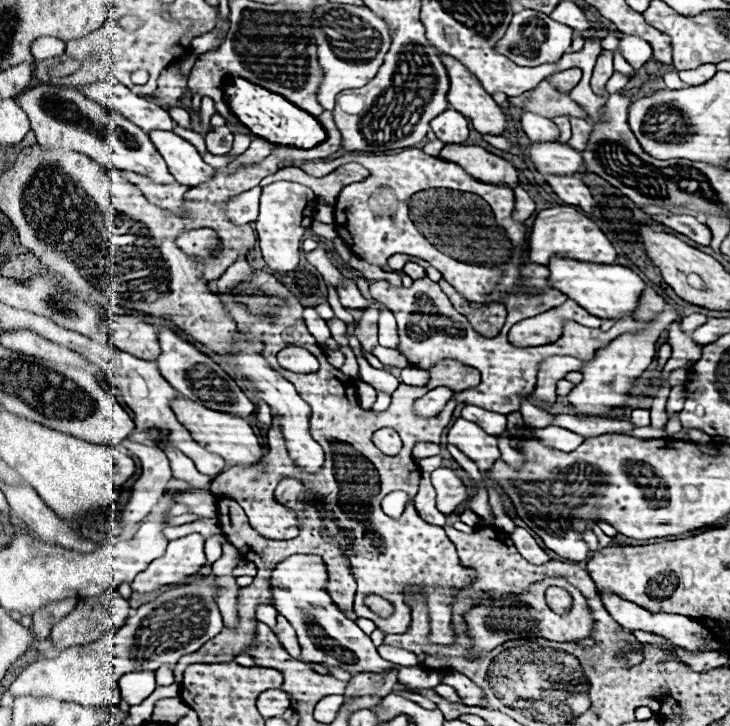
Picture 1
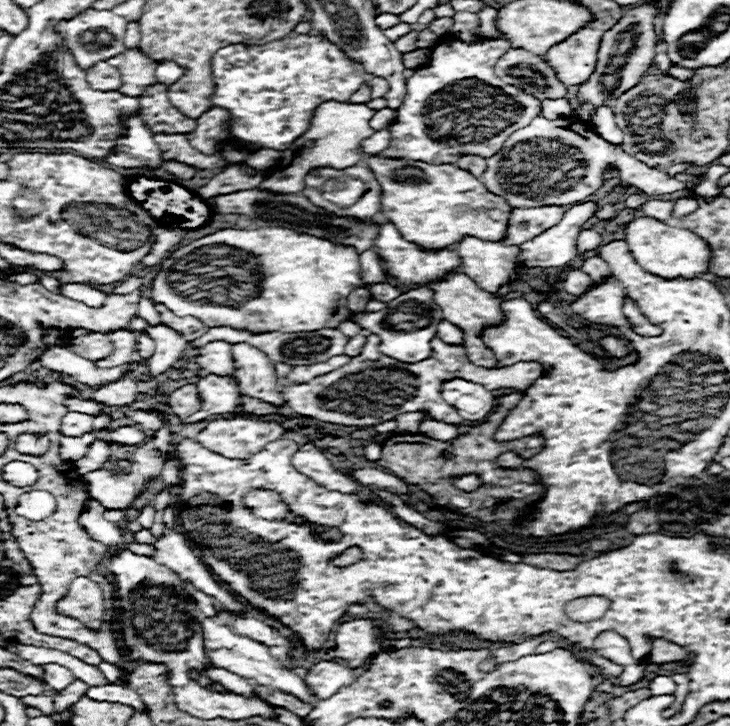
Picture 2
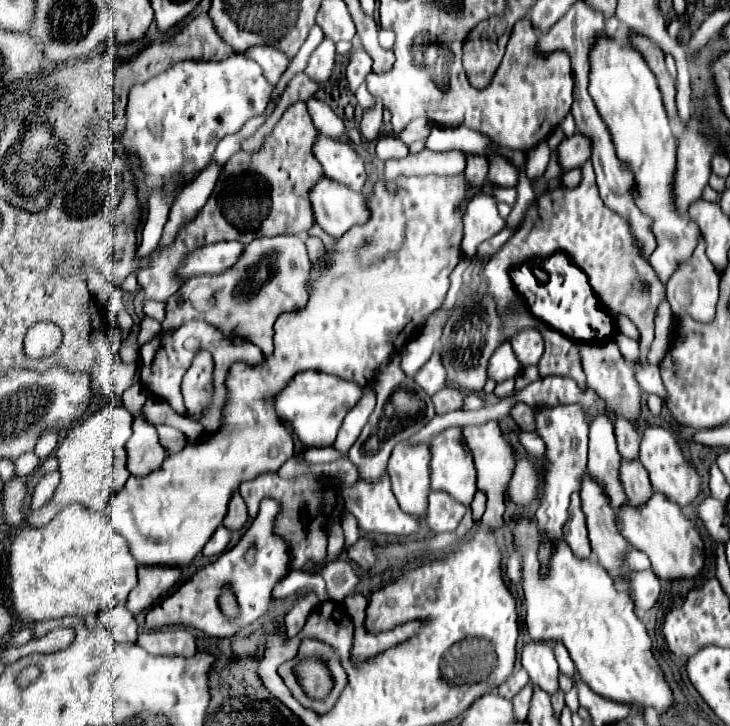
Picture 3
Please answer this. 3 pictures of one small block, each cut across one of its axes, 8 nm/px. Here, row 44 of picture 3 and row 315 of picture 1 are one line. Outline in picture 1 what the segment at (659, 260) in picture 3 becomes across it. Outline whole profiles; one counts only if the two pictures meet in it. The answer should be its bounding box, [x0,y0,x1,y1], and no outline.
[548,256,646,320]

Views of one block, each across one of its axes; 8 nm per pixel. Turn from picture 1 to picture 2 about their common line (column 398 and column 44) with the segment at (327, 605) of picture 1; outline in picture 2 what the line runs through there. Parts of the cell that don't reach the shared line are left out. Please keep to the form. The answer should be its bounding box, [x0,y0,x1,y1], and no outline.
[42,664,74,690]

